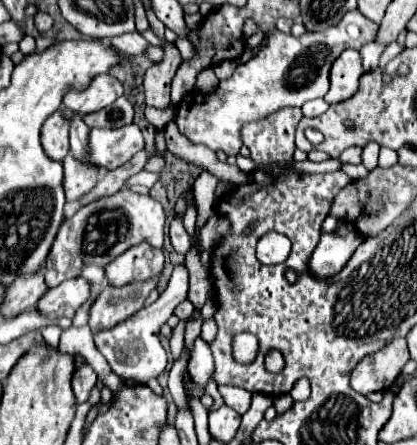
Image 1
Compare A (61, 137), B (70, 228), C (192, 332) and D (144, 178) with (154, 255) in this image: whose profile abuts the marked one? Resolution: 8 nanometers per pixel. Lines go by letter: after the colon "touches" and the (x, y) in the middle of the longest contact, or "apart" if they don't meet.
A: apart
B: touches (131, 246)
C: apart
D: apart

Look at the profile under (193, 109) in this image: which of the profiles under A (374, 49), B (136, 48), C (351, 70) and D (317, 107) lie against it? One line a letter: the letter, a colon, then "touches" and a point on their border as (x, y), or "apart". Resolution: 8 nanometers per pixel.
A: touches (367, 42)
B: apart
C: touches (332, 65)
D: touches (312, 99)

